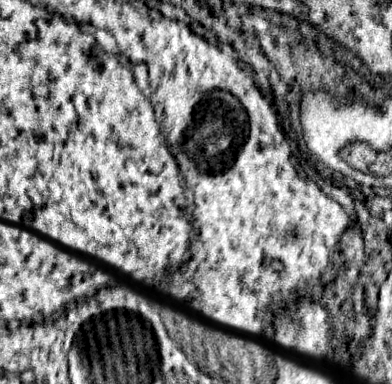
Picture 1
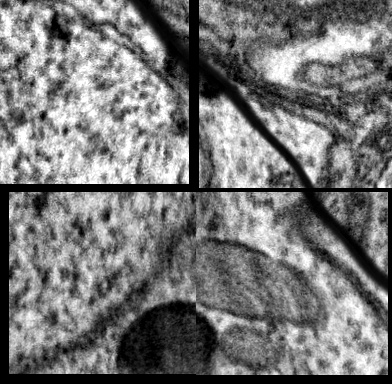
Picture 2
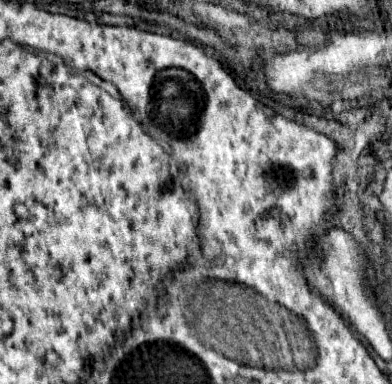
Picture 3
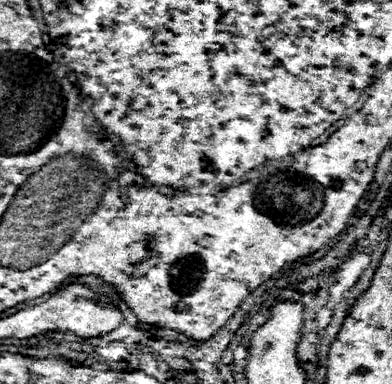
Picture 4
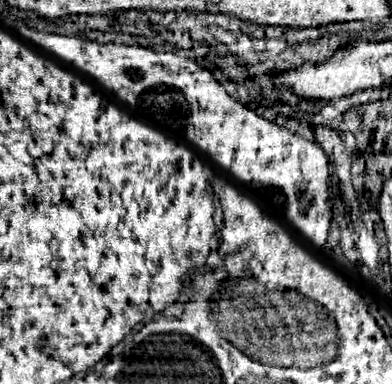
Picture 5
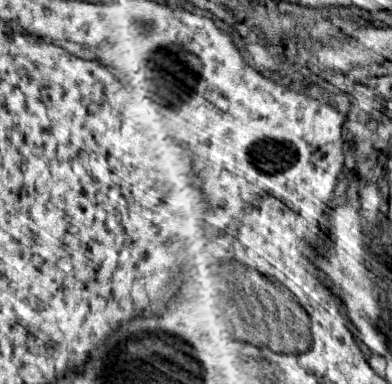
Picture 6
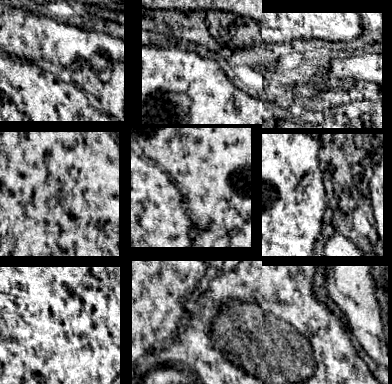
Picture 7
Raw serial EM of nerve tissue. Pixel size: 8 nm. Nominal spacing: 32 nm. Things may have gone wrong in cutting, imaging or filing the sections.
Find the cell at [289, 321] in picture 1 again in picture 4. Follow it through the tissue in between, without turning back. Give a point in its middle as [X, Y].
[69, 311]

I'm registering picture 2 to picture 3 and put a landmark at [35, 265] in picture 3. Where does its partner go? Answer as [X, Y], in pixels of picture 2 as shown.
[54, 222]

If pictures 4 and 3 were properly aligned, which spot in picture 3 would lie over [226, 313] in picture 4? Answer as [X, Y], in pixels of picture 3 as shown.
[304, 129]

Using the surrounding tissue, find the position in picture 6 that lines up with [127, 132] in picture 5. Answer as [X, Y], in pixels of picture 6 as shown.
[112, 142]

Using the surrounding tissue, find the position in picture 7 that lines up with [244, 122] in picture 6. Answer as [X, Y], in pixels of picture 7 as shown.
[220, 149]

